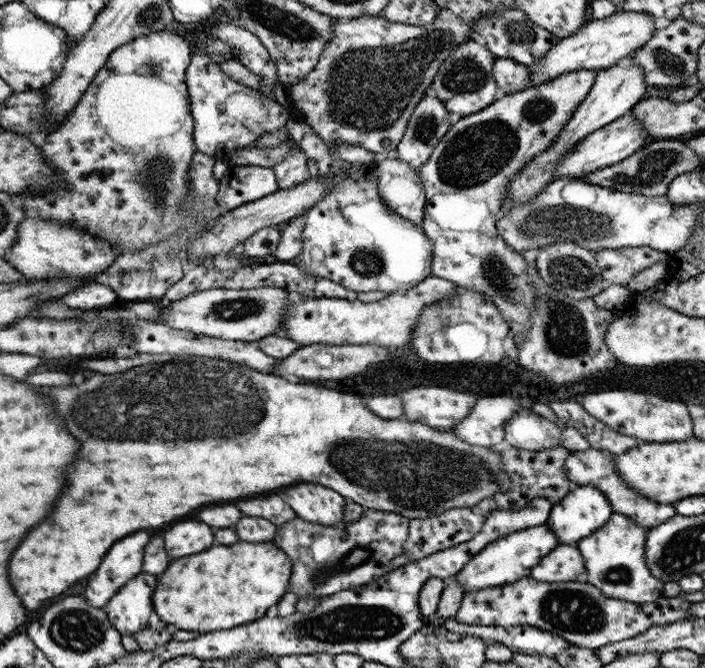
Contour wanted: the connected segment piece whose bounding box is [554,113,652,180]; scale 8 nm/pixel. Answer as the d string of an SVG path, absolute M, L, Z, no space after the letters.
M629 113L618 118L618 120L614 120L614 123L606 124L602 128L598 128L596 132L588 134L574 150L570 150L569 153L566 152L566 156L560 160L558 168L554 170L554 177L566 180L569 178L583 178L586 173L609 167L628 158L630 154L642 150L652 140L649 140L650 135L640 122L641 120L637 120L636 116Z

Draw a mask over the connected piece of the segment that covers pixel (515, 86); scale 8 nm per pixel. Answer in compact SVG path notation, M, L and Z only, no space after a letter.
M496 58L493 64L493 77L498 88L507 93L518 92L529 86L529 67L516 62L516 59Z

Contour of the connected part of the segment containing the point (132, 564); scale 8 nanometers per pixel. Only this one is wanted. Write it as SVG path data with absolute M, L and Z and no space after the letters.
M136 532L134 536L128 536L126 540L120 540L118 544L114 544L114 548L110 548L110 556L102 560L102 568L94 572L84 592L90 605L105 608L130 579L141 574L144 564L142 552L150 536L150 532Z

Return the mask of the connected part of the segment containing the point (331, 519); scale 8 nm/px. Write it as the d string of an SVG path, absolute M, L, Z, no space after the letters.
M302 484L288 488L284 496L298 518L323 526L342 522L346 500L330 488L318 484Z

